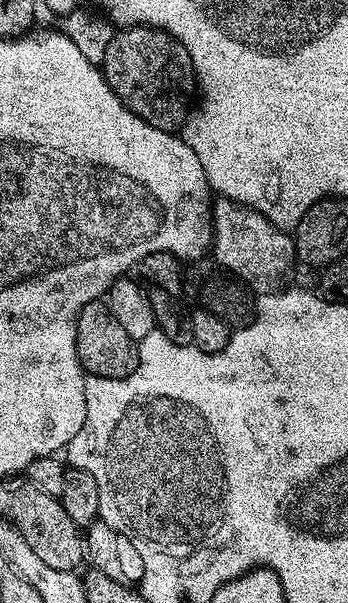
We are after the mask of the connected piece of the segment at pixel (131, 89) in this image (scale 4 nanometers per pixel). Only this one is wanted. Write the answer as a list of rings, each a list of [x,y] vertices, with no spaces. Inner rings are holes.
[[[159,26],[124,27],[116,30],[101,70],[109,89],[141,121],[153,125],[153,129],[178,132],[189,118],[187,106],[191,103],[191,94],[197,91],[197,80],[193,61],[177,37]]]

